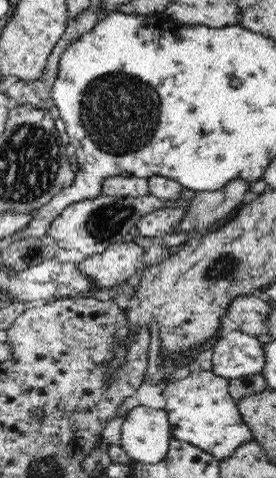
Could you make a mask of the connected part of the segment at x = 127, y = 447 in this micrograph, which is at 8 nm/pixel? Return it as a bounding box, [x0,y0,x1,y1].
[121,405,173,462]

